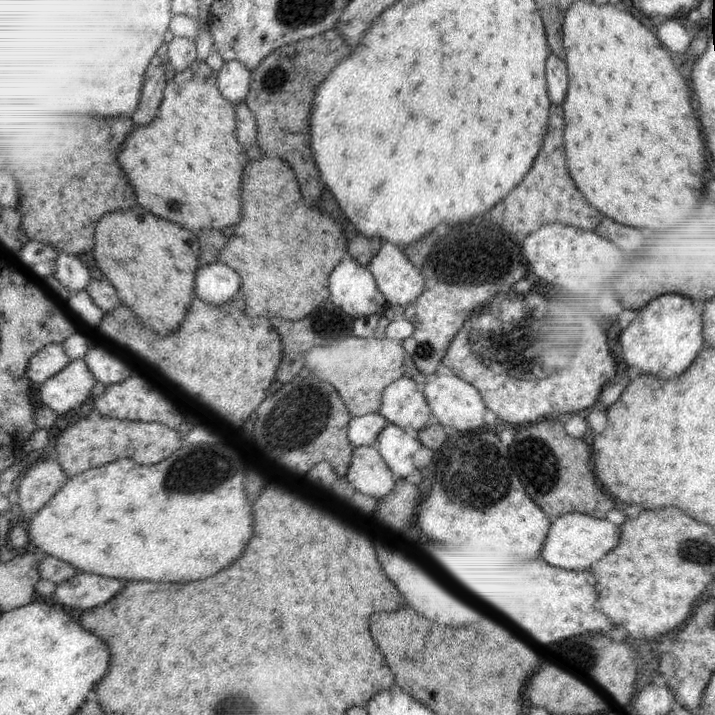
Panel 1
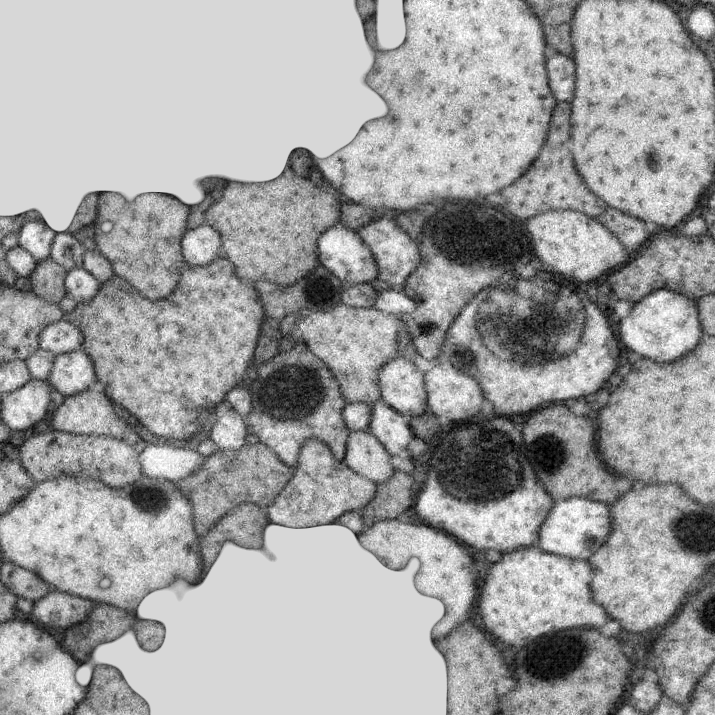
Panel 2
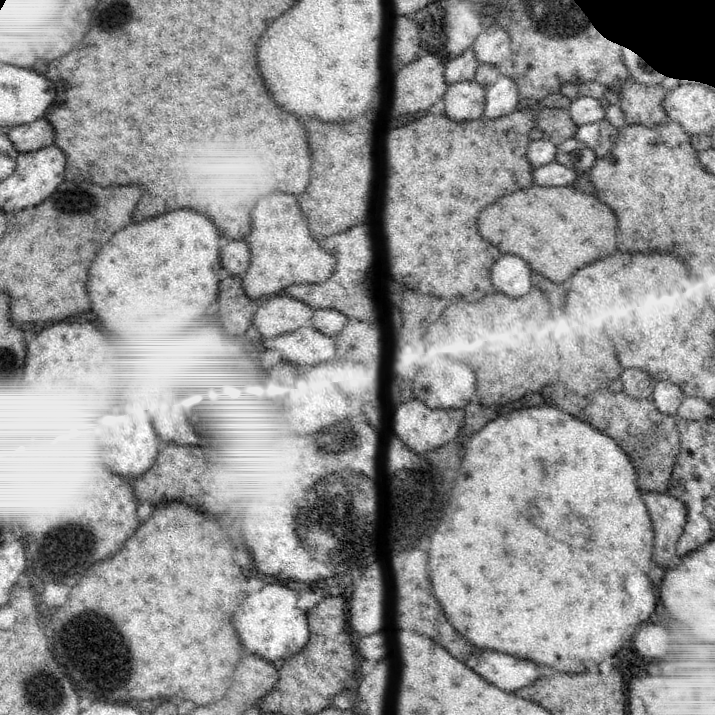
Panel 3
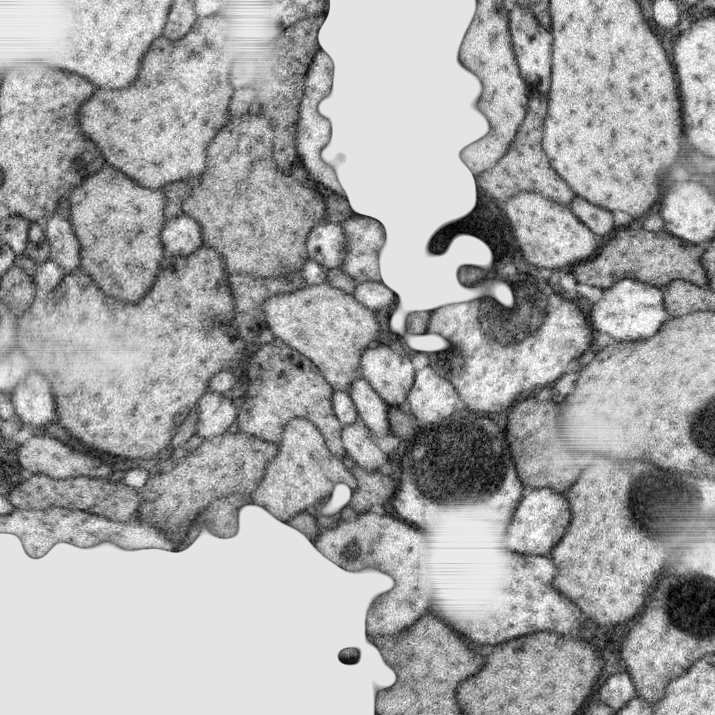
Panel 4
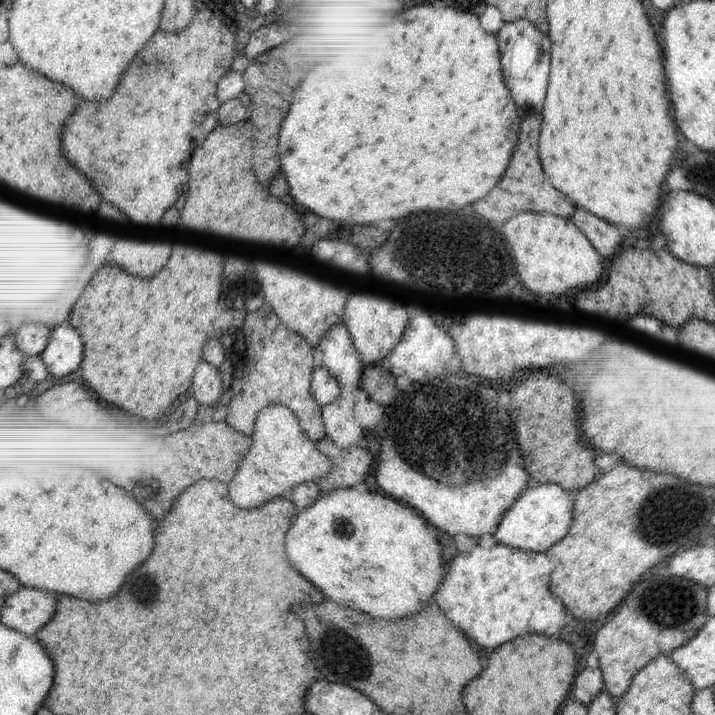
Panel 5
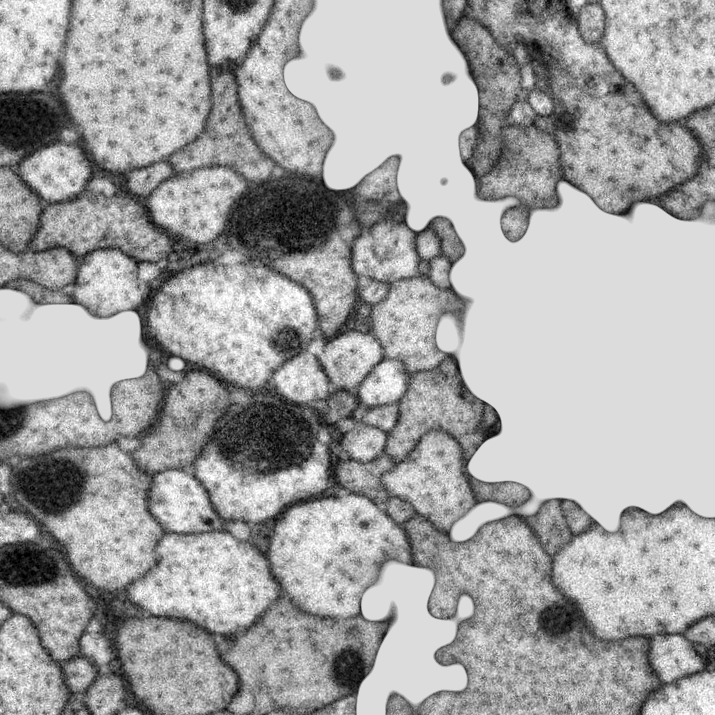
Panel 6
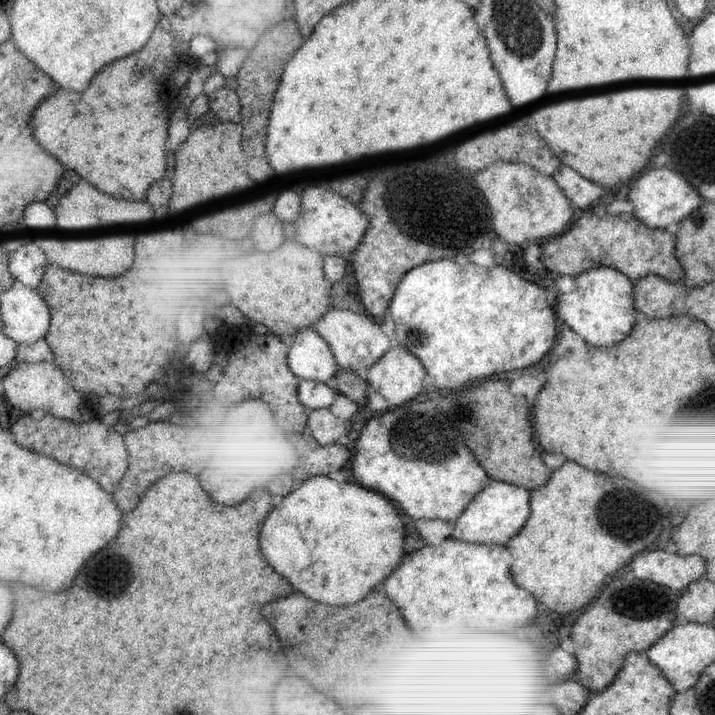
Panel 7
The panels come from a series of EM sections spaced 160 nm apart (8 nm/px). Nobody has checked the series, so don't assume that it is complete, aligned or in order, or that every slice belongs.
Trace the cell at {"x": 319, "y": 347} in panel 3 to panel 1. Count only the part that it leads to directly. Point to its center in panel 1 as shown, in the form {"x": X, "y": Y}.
{"x": 396, "y": 445}

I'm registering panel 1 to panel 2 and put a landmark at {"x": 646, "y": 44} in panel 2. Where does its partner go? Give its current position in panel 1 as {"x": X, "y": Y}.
{"x": 614, "y": 48}

